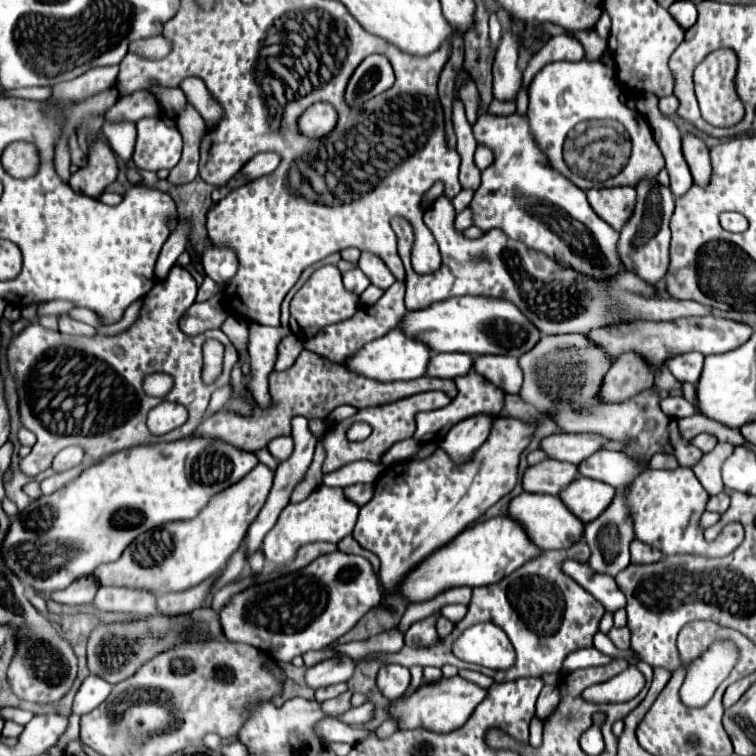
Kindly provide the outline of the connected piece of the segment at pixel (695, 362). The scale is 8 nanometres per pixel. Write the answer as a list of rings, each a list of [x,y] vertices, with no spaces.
[[[690,352],[690,354],[678,354],[666,360],[666,368],[680,380],[680,382],[698,382],[698,376],[702,374],[702,362],[704,356],[700,352]]]

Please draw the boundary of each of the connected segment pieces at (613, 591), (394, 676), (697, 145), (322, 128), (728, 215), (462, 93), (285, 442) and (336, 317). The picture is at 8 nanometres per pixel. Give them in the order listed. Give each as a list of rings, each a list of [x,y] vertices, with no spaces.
[[[564,560],[560,568],[566,576],[574,578],[584,590],[588,590],[598,602],[602,602],[608,612],[616,612],[626,606],[626,596],[622,594],[612,576],[598,574],[588,564],[576,560]]]
[[[386,664],[376,676],[376,686],[388,700],[396,700],[410,686],[410,672],[398,664]]]
[[[692,134],[682,136],[682,150],[684,150],[684,158],[690,166],[694,184],[706,188],[710,184],[710,174],[712,174],[712,166],[710,166],[710,154],[708,148],[702,140],[698,140]]]
[[[312,104],[298,120],[300,132],[306,136],[326,136],[336,124],[336,112],[330,104]]]
[[[722,212],[720,214],[720,226],[728,232],[744,232],[748,228],[748,220],[736,212]]]
[[[468,80],[460,90],[458,90],[458,96],[460,100],[464,102],[466,106],[466,116],[470,118],[470,122],[474,124],[476,120],[476,112],[478,112],[478,88],[472,80]]]
[[[282,436],[282,438],[274,438],[270,444],[268,444],[268,450],[270,454],[278,460],[278,462],[284,462],[292,450],[294,450],[294,442],[292,442],[292,436]]]
[[[322,266],[294,294],[294,298],[290,302],[290,330],[298,338],[306,340],[306,338],[314,336],[316,332],[320,332],[328,324],[336,324],[346,318],[352,318],[356,314],[356,310],[358,310],[358,296],[348,292],[342,286],[342,276],[340,276],[338,268],[336,266]]]

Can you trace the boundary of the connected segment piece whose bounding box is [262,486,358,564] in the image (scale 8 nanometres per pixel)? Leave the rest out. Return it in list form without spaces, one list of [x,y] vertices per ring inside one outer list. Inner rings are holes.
[[[318,486],[304,502],[298,504],[288,504],[274,528],[266,534],[262,550],[268,560],[274,564],[286,564],[296,556],[296,550],[308,542],[334,542],[338,544],[344,536],[352,534],[354,524],[358,518],[358,506],[350,504],[342,488],[328,488],[328,486]]]

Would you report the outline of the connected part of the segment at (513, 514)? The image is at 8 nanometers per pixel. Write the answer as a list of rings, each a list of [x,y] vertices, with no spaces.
[[[522,492],[508,504],[508,516],[526,530],[528,538],[542,550],[556,550],[556,548],[570,548],[576,540],[580,540],[584,532],[584,524],[562,504],[558,496],[546,494],[528,494]]]

